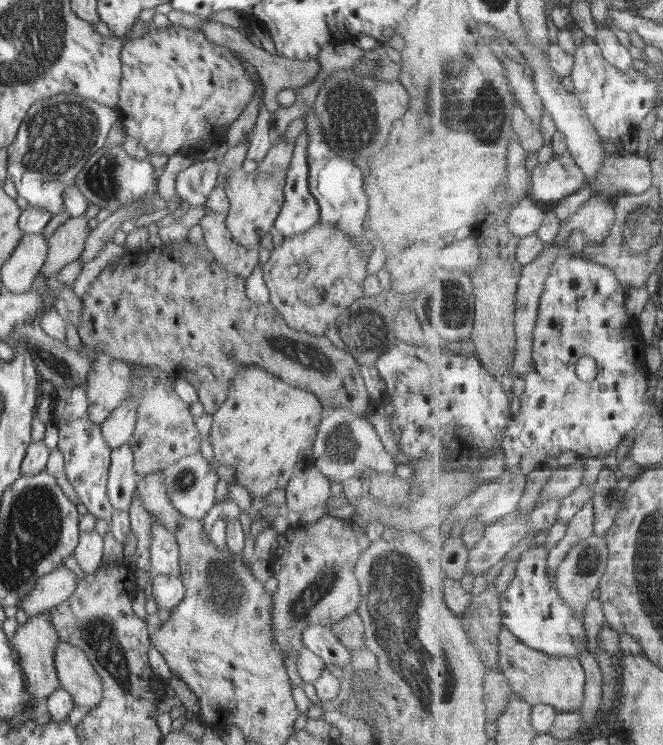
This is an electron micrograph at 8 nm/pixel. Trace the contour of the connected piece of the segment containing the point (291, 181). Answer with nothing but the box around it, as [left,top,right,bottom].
[275,130,320,237]

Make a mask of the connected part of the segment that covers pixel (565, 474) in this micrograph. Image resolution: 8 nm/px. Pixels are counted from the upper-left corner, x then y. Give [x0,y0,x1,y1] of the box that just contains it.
[541,456,588,502]

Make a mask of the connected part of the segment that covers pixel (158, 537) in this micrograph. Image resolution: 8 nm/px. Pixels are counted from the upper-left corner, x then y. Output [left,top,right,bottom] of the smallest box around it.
[150,518,181,576]

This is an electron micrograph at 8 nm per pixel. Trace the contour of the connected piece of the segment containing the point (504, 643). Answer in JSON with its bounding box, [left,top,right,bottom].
[501,625,589,712]

